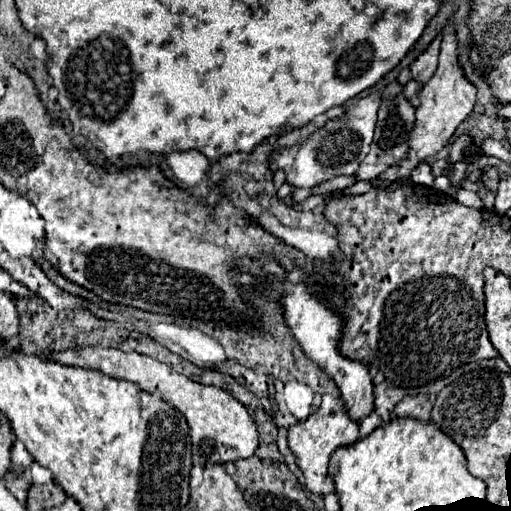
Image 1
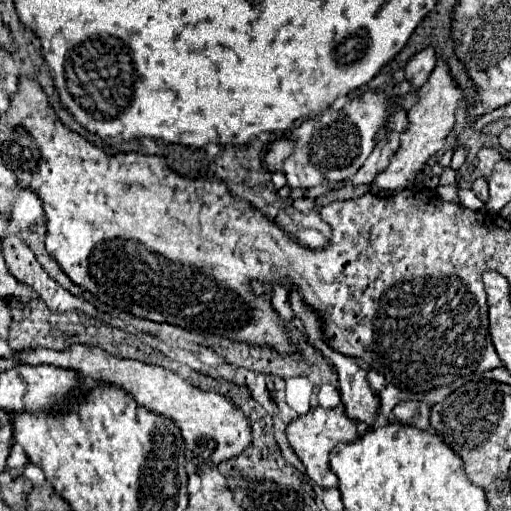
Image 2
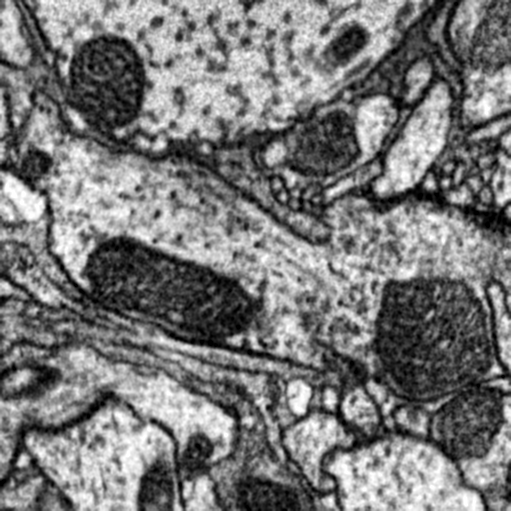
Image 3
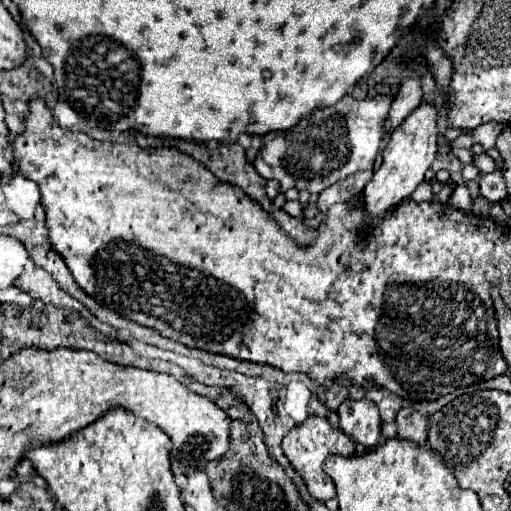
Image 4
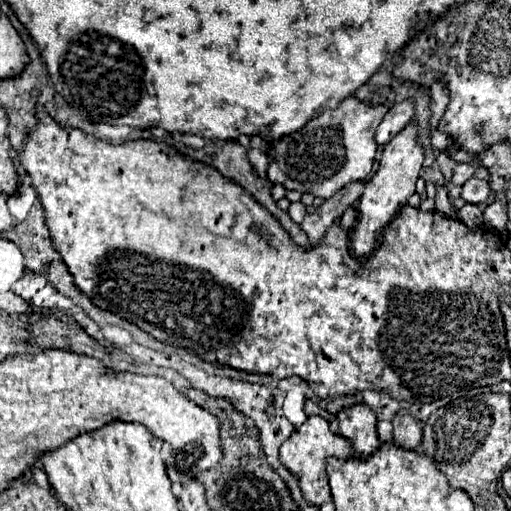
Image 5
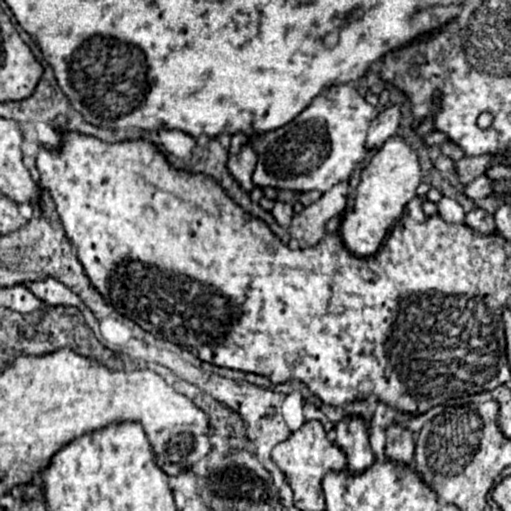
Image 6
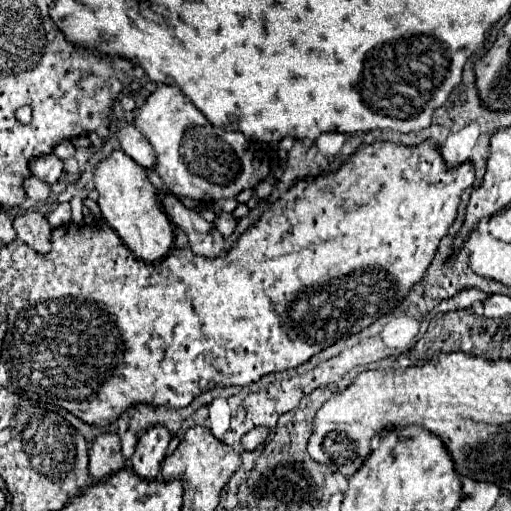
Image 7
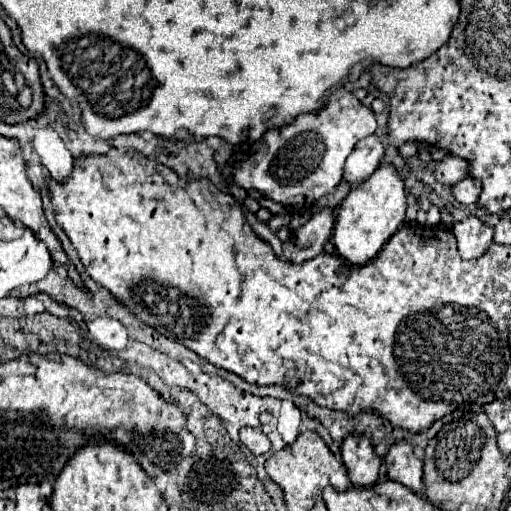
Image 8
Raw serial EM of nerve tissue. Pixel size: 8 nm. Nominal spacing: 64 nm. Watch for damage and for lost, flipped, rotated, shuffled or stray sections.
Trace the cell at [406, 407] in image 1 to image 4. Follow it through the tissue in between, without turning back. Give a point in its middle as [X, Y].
[411, 425]

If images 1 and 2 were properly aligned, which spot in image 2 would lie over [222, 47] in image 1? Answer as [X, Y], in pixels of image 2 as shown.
[223, 45]

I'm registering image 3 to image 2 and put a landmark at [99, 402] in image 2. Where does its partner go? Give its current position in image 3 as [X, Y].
[97, 400]

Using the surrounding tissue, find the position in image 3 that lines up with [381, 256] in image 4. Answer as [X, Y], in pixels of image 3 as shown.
[385, 257]

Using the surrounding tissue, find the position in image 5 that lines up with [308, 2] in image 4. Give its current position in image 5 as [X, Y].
[310, 8]

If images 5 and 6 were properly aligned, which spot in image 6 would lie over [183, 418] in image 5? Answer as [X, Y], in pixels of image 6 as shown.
[180, 410]

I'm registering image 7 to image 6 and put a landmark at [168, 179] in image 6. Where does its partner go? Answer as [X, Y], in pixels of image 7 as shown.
[338, 178]

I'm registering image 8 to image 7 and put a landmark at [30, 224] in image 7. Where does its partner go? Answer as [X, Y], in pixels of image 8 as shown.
[480, 224]

